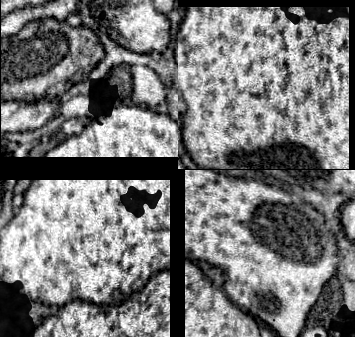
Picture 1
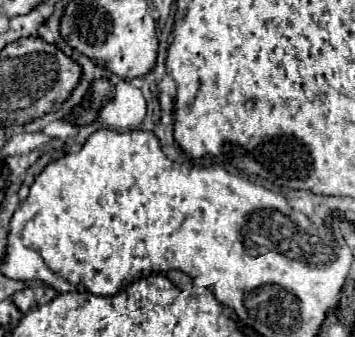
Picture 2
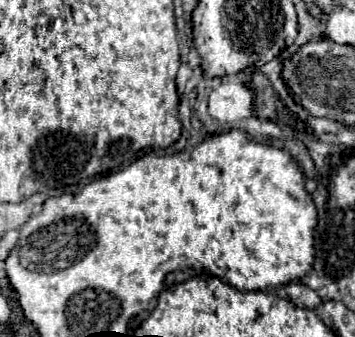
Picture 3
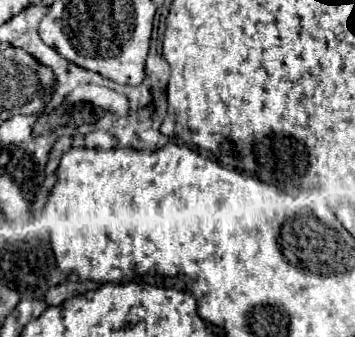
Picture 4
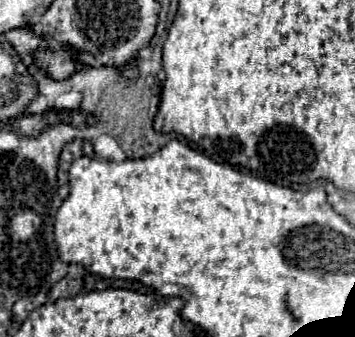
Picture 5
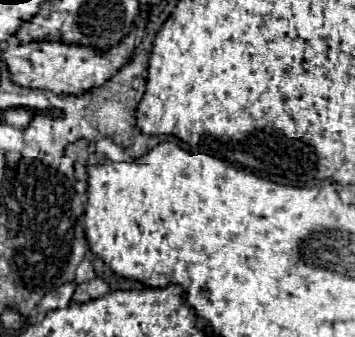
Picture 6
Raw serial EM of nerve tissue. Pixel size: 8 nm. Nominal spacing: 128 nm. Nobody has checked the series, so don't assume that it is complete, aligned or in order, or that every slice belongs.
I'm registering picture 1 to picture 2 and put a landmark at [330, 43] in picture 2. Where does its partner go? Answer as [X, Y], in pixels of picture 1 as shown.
[332, 39]

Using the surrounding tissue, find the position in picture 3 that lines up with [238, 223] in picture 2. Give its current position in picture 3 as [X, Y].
[109, 221]

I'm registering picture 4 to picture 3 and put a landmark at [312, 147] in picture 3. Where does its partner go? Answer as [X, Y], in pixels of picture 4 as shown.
[42, 145]

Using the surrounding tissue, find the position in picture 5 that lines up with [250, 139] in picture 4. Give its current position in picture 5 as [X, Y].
[258, 135]

